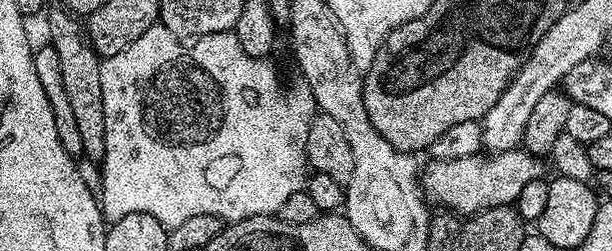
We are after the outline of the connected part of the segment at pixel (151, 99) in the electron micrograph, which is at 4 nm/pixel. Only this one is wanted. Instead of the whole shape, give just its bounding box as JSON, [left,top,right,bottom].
[100,25,316,229]

